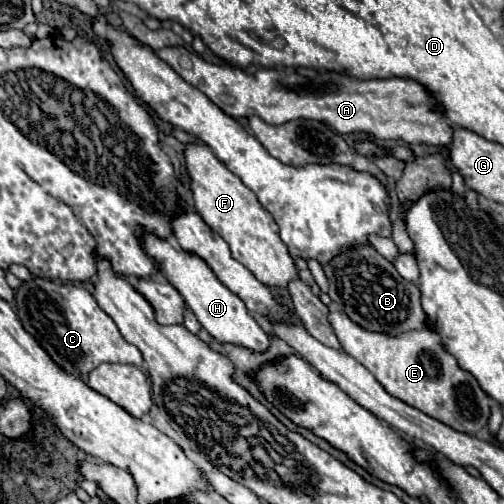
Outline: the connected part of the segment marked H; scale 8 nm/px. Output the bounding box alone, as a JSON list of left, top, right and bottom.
[143,236,269,350]

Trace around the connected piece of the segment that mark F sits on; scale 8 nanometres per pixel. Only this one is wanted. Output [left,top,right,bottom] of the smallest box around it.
[185,144,299,288]

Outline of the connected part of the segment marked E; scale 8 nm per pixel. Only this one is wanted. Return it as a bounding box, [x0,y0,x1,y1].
[329,310,489,436]

